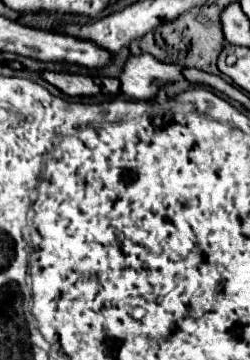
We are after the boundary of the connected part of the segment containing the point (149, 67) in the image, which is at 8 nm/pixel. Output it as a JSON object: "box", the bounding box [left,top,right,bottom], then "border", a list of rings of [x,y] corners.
{"box":[119,53,183,101],"border":[[[149,53],[129,57],[127,65],[123,67],[123,73],[119,75],[121,91],[137,101],[149,101],[159,93],[161,87],[177,83],[181,79],[183,67],[161,63]]]}

